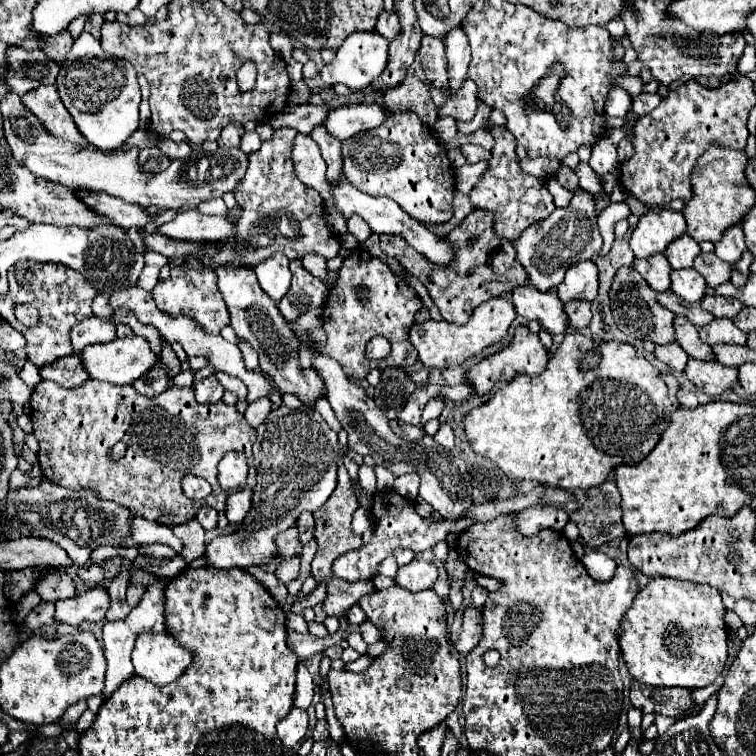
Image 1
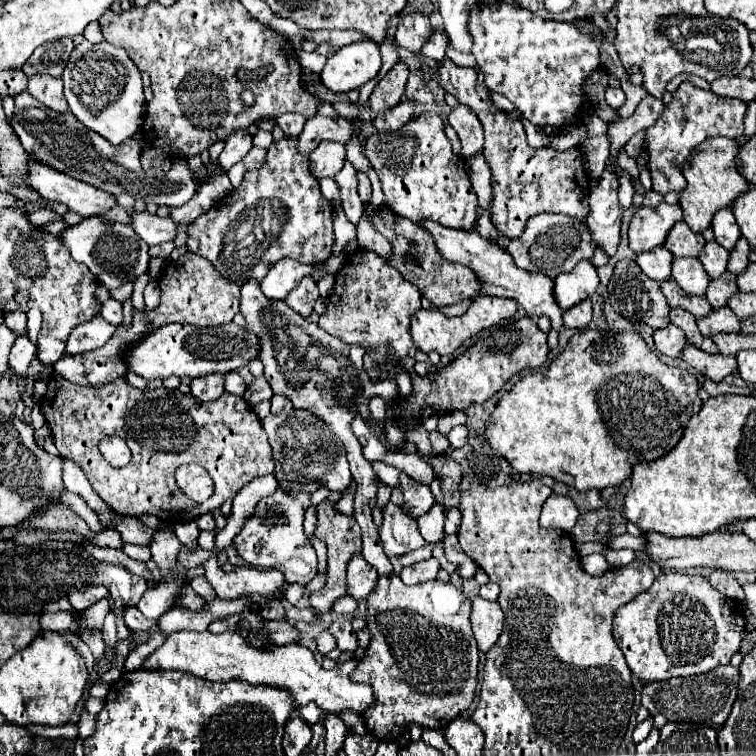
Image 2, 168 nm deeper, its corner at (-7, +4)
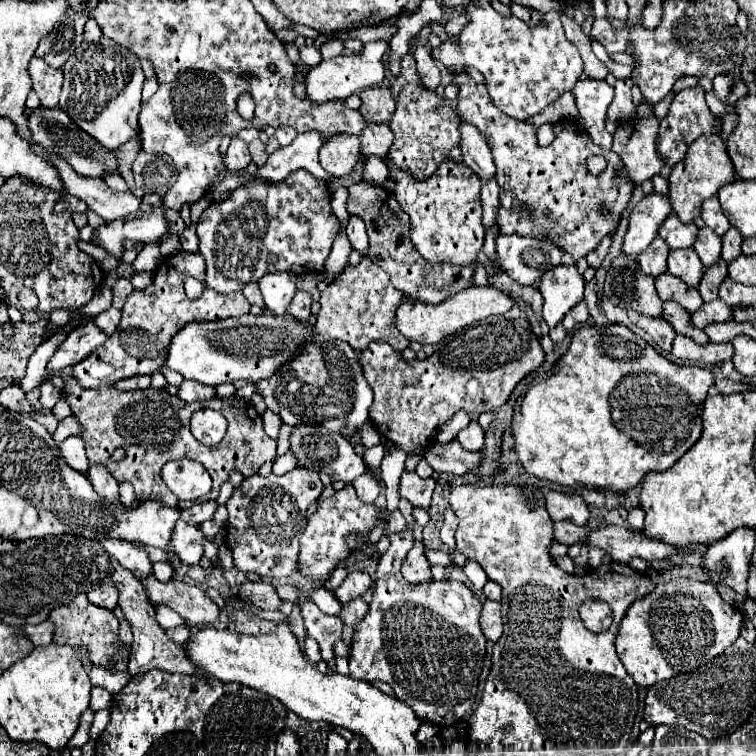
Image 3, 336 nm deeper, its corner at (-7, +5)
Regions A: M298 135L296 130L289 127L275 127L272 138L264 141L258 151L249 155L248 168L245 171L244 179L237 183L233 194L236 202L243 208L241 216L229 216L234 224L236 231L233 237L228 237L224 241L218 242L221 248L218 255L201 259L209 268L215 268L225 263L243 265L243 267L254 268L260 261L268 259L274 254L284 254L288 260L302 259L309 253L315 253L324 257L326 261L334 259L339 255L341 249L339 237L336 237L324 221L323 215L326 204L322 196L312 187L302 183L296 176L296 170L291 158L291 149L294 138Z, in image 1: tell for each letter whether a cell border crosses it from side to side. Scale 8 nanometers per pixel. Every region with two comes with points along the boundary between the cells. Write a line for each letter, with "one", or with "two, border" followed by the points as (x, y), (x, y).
A: one

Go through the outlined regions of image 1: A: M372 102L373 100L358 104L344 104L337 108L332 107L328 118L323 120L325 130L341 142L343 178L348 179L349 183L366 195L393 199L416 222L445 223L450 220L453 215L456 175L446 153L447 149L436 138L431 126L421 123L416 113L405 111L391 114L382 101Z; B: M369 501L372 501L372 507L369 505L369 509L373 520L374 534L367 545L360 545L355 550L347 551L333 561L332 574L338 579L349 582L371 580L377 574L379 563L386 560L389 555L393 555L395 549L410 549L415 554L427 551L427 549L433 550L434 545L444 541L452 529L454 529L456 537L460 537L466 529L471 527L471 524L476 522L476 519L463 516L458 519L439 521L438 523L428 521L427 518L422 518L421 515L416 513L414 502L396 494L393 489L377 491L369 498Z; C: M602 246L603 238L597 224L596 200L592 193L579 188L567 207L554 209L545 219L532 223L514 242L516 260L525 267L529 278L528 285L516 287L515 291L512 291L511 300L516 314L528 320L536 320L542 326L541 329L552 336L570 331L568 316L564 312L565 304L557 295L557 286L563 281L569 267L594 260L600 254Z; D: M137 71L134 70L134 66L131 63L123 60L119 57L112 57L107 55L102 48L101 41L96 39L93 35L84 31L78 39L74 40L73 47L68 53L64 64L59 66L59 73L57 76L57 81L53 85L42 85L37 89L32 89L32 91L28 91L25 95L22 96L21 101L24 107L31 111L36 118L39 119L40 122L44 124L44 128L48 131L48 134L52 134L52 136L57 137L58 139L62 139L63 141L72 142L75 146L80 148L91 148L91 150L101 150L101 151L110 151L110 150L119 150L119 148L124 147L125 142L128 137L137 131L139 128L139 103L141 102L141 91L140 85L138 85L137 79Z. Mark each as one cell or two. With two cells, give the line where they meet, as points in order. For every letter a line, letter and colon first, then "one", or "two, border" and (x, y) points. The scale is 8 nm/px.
A: two, border (390, 113), (378, 126), (362, 130), (341, 142)
B: one
C: two, border (529, 284), (536, 286), (540, 290), (556, 288)
D: two, border (55, 83), (60, 101), (67, 113), (79, 129), (79, 132), (96, 148)

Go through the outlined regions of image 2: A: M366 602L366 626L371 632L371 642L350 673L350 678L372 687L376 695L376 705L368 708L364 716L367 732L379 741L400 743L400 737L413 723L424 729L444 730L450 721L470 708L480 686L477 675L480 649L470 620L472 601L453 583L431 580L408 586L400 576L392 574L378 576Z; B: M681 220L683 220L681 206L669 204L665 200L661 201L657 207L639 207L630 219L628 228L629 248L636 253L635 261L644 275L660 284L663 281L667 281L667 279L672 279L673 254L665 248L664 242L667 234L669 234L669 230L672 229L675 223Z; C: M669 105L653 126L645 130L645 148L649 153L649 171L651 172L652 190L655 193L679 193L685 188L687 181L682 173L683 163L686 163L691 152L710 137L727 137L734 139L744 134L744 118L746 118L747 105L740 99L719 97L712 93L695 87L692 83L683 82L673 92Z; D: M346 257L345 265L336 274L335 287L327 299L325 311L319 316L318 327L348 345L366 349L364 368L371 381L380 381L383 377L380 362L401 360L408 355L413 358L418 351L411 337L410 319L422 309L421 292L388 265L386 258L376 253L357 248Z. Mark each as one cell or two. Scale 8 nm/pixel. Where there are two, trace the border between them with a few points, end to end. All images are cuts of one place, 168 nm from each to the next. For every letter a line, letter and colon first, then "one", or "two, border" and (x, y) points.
A: one
B: two, border (663, 245), (658, 244), (650, 250), (636, 255)
C: one
D: one

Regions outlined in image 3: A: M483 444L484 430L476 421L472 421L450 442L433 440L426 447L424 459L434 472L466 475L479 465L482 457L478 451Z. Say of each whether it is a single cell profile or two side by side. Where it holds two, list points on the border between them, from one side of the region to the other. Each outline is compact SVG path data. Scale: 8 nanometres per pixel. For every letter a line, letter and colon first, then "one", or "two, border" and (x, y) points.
A: two, border (456, 438), (467, 450), (477, 452)

